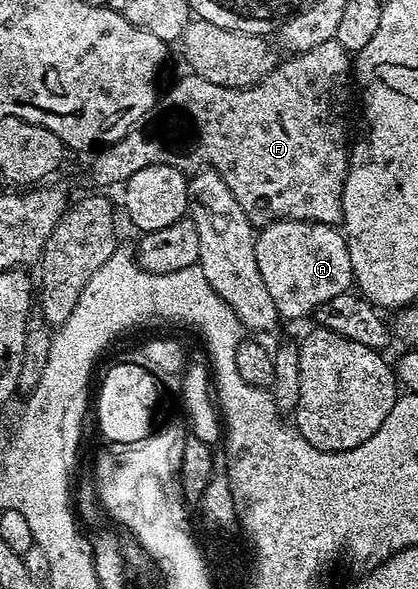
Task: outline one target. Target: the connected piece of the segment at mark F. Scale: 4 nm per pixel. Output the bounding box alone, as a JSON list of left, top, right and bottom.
[160,42,352,228]

